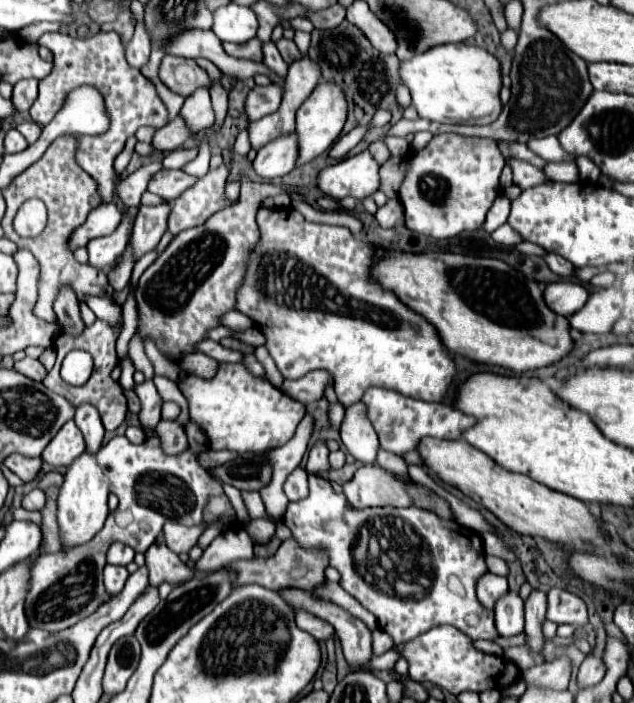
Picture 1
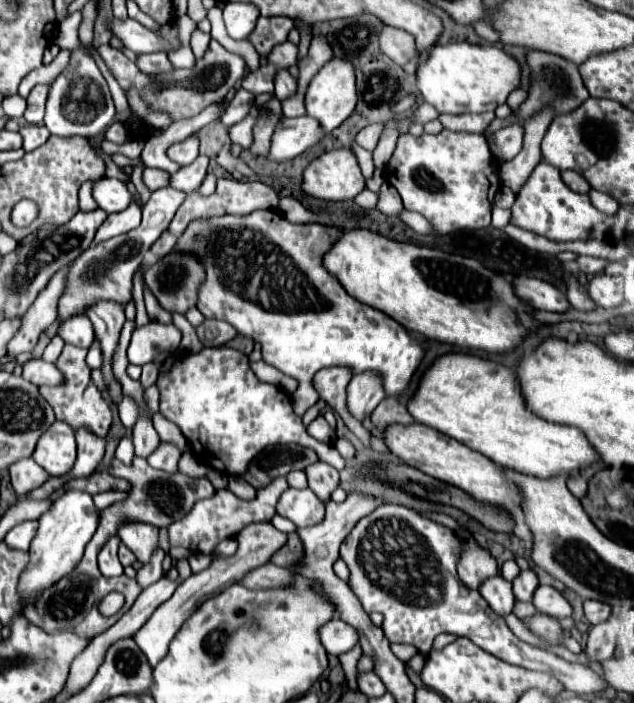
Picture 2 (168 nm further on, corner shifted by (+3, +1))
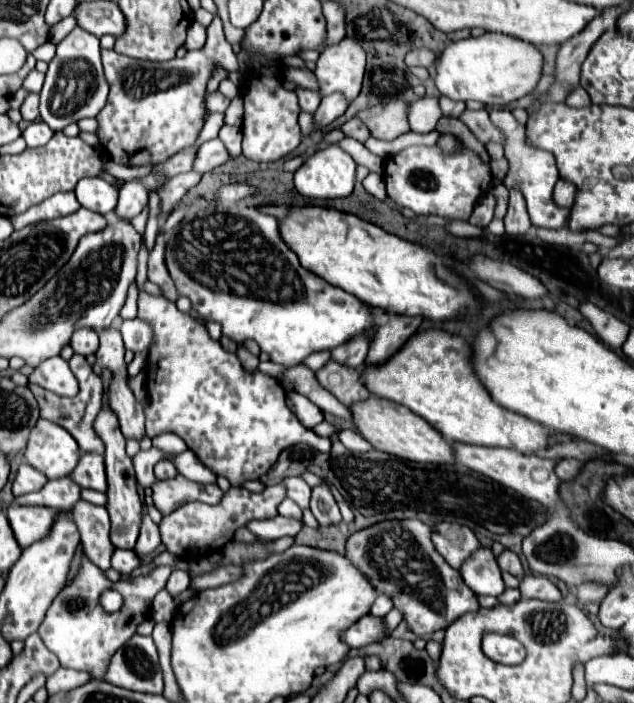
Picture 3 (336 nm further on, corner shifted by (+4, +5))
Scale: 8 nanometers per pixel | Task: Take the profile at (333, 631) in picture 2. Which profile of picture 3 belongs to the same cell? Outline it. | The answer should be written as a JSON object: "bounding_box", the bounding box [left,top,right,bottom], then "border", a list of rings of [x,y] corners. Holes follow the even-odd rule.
{"bounding_box":[341,615,383,647],"border":[[[365,615],[357,623],[353,623],[349,629],[341,633],[341,641],[349,647],[365,647],[369,643],[375,643],[383,637],[383,621],[381,617]]]}

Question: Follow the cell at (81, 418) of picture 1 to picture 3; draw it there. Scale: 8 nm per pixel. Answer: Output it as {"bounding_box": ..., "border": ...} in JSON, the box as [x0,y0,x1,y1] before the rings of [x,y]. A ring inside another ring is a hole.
{"bounding_box":[69,453,107,493],"border":[[[83,453],[81,459],[79,459],[79,465],[73,469],[69,479],[73,479],[81,487],[105,493],[107,491],[107,481],[105,481],[103,455],[99,455],[99,453]]]}

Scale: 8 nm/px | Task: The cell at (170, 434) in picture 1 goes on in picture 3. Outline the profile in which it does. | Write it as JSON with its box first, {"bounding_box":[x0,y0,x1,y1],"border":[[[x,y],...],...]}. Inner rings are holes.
{"bounding_box":[155,461,177,479],"border":[[[159,461],[155,467],[155,477],[157,479],[171,479],[177,475],[177,469],[173,467],[171,461]]]}

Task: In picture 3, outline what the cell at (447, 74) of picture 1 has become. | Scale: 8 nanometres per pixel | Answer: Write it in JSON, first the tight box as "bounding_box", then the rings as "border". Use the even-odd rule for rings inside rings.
{"bounding_box":[433,33,543,105],"border":[[[485,33],[481,37],[469,37],[447,45],[435,65],[433,81],[439,93],[453,101],[501,105],[517,101],[533,91],[541,77],[541,67],[543,55],[531,43],[503,33]]]}

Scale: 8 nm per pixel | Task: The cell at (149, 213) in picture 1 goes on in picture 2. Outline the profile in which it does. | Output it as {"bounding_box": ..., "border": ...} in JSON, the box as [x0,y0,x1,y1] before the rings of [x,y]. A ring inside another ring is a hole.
{"bounding_box":[56,187,186,323],"border":[[[172,187],[156,189],[152,193],[150,201],[144,205],[142,223],[136,229],[90,245],[68,267],[64,293],[62,293],[62,297],[58,301],[58,309],[56,309],[58,311],[58,323],[62,323],[74,315],[86,315],[88,307],[92,307],[98,301],[114,301],[120,305],[130,303],[132,301],[132,279],[134,279],[138,265],[142,263],[142,259],[148,253],[148,249],[152,247],[152,243],[170,225],[172,217],[176,215],[176,211],[184,203],[184,199],[186,199],[186,193],[182,193],[178,189],[172,189]]]}

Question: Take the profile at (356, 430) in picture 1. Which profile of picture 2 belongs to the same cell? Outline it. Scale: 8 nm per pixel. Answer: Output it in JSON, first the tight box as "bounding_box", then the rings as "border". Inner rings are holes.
{"bounding_box":[348,371,386,421],"border":[[[364,371],[354,375],[348,385],[348,409],[350,413],[362,421],[374,407],[386,397],[382,377],[376,371]]]}

